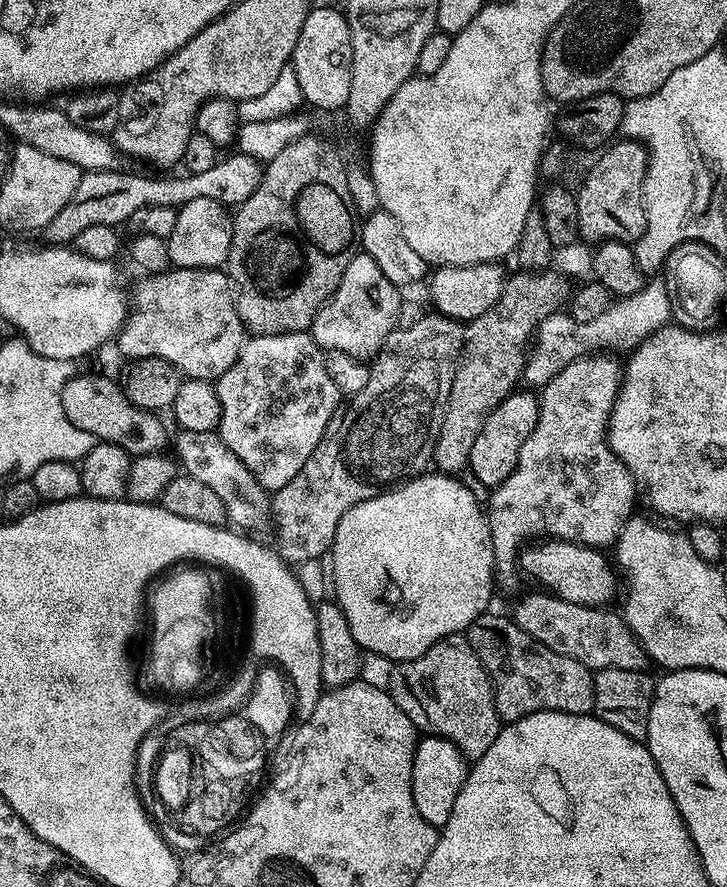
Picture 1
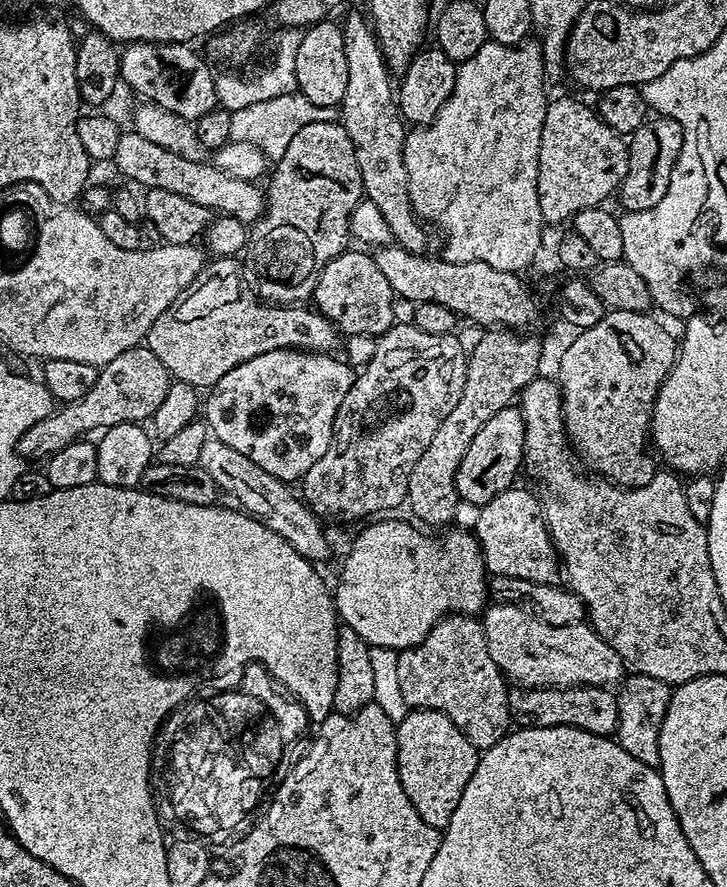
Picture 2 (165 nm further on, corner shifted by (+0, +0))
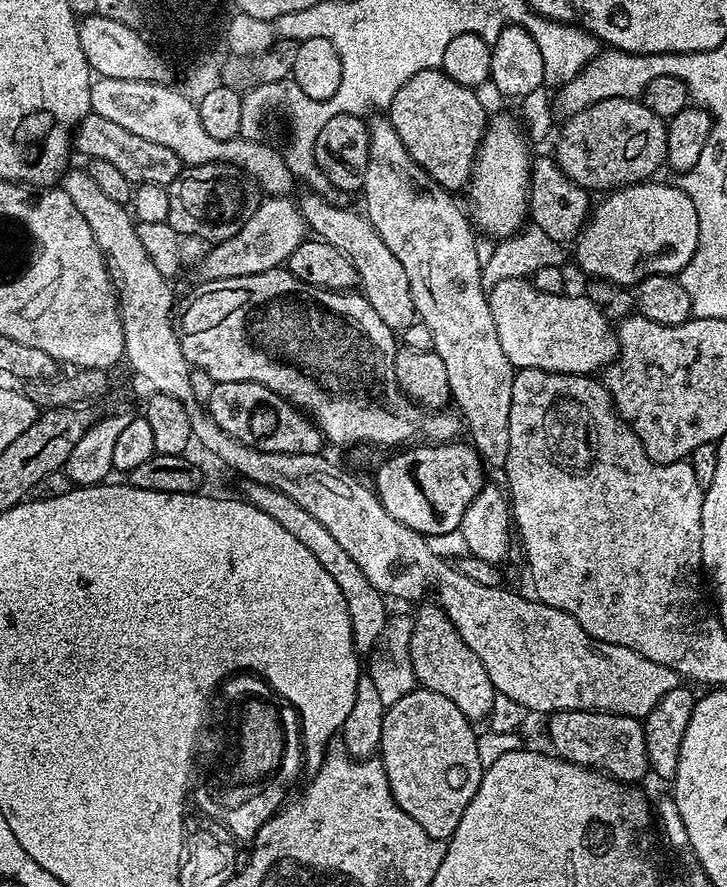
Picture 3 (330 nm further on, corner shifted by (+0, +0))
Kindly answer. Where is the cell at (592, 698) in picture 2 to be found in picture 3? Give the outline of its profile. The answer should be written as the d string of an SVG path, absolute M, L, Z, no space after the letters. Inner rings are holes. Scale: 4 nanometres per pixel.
M566 710L551 713L547 720L551 751L561 760L568 760L583 768L595 768L613 780L622 780L631 785L640 782L636 780L642 779L644 775L649 775L644 725L637 717L613 712Z

